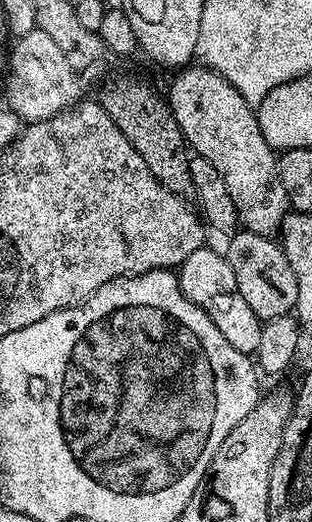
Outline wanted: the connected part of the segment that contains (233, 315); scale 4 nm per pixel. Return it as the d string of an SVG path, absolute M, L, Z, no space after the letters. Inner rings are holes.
M206 245L195 249L195 253L191 253L191 257L187 257L181 263L179 268L181 292L192 303L199 305L211 317L211 321L215 321L215 329L219 329L219 333L223 333L223 337L227 337L227 342L235 345L235 349L239 349L239 353L252 356L259 349L259 333L263 321L251 310L251 305L247 305L247 301L243 301L243 293L239 293L239 285L235 282L235 269L231 269L228 258L222 252L220 255L219 252L212 251L211 247Z

